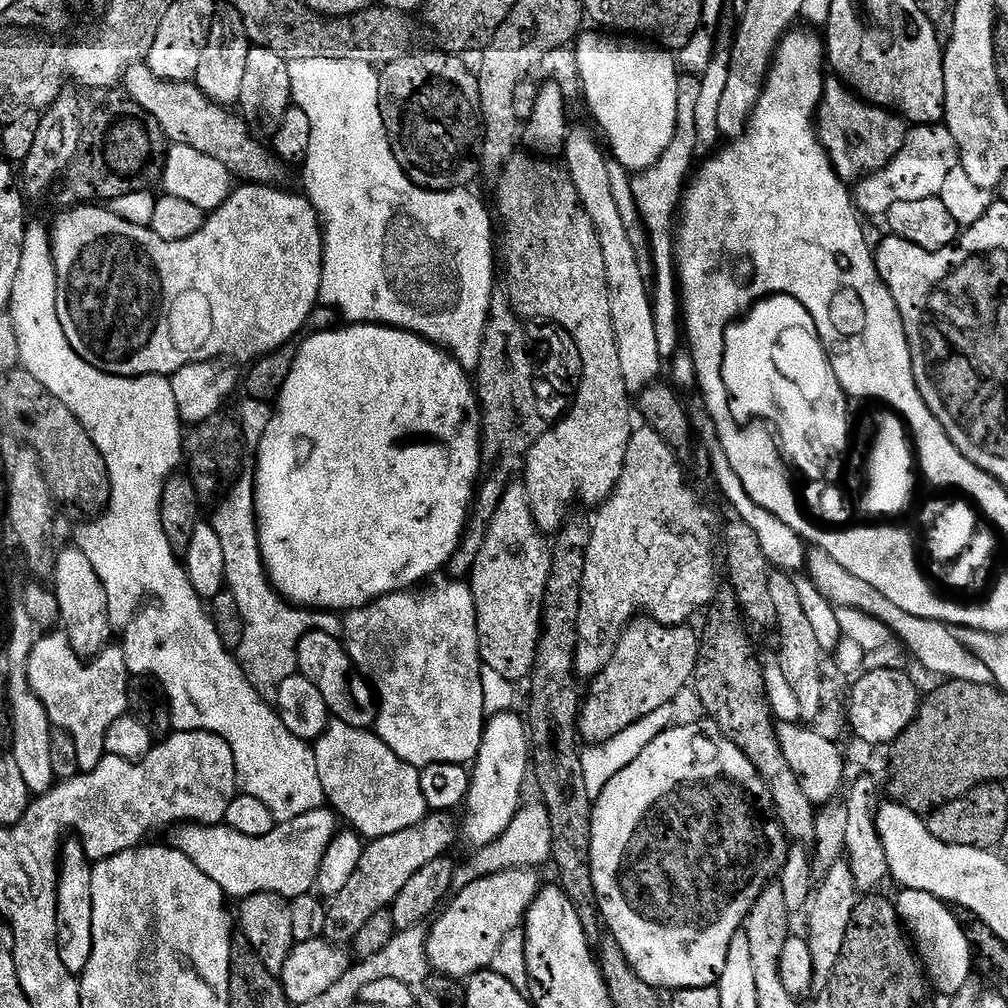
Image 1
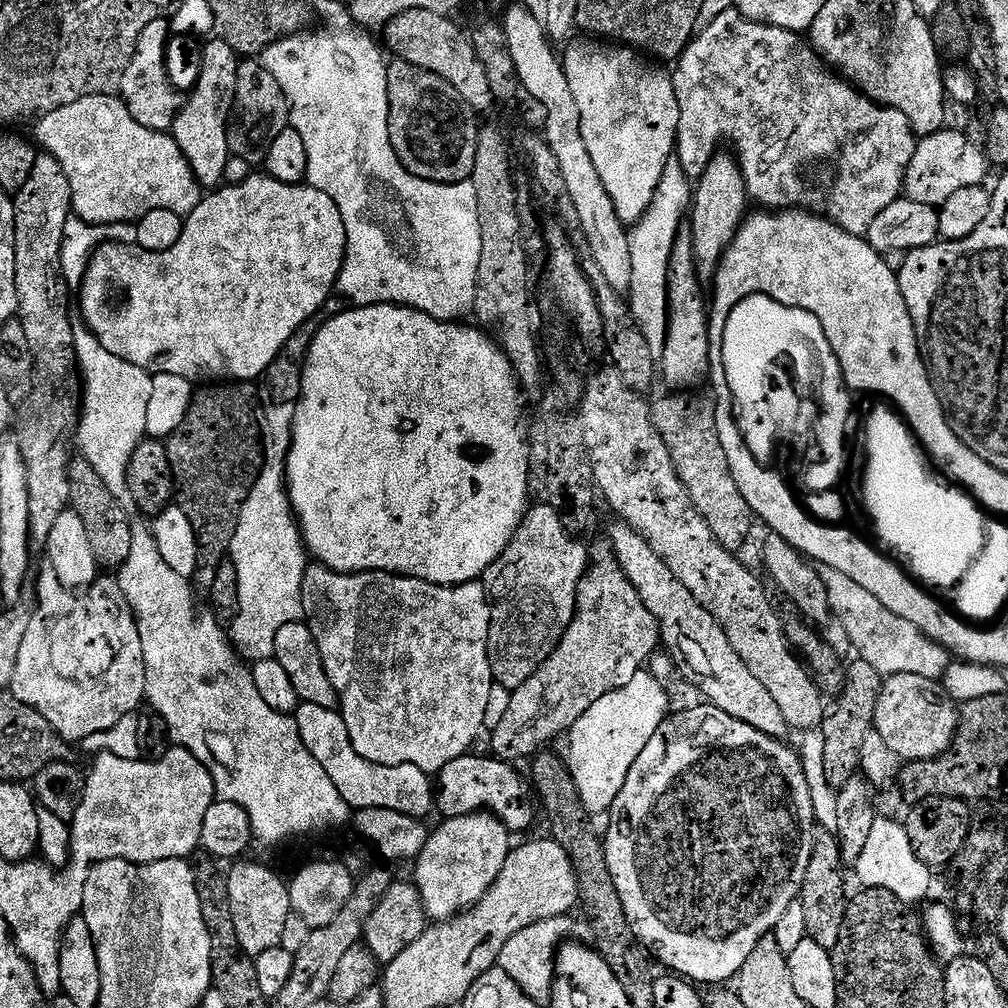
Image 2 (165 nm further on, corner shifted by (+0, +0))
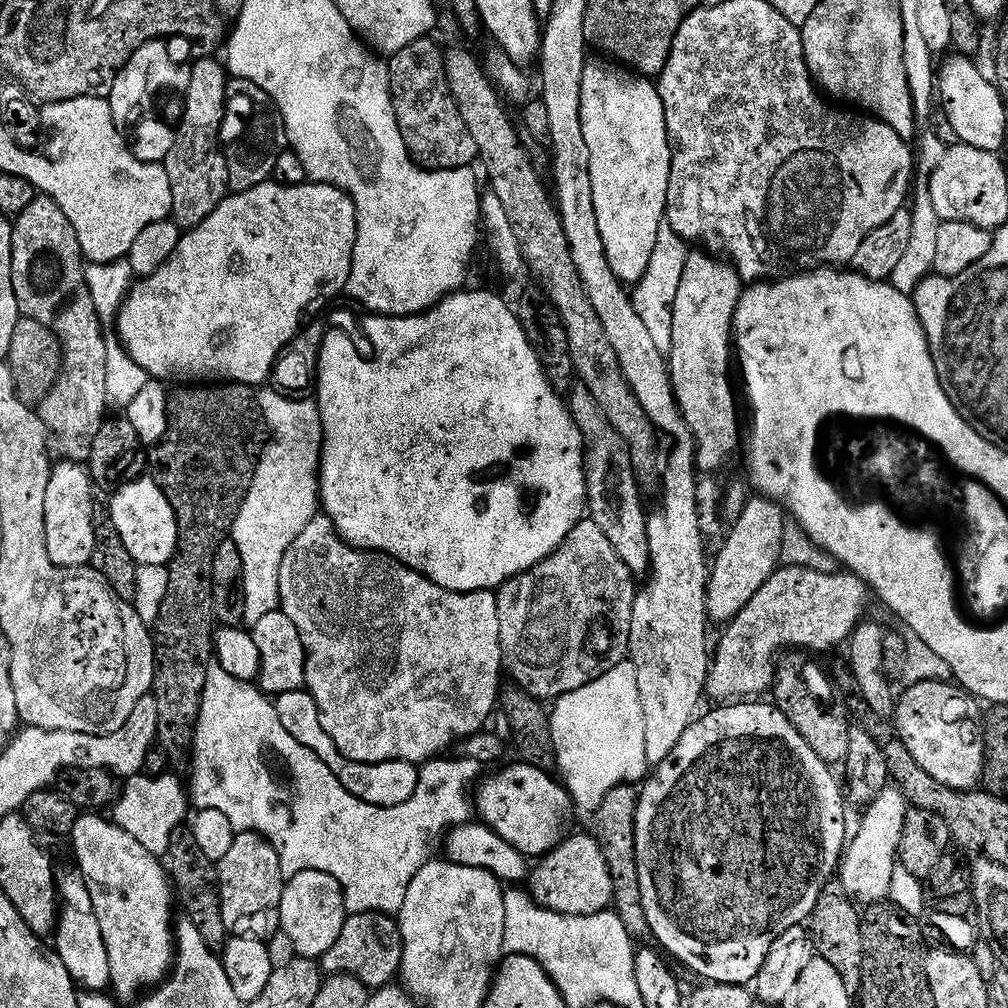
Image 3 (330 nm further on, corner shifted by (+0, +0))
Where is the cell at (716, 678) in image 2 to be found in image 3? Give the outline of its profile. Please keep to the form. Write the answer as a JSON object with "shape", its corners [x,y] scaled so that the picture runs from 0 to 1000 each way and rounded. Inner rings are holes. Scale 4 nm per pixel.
{"shape":[[[570,380],[563,393],[563,402],[570,415],[571,425],[577,436],[579,446],[579,473],[582,476],[581,506],[583,514],[596,523],[602,537],[613,554],[625,562],[627,570],[635,573],[647,563],[645,534],[643,533],[643,508],[635,494],[631,478],[632,471],[624,454],[619,437],[603,421],[596,405],[579,381]],[[567,389],[566,393],[565,390]],[[639,567],[639,568],[638,568]]]}

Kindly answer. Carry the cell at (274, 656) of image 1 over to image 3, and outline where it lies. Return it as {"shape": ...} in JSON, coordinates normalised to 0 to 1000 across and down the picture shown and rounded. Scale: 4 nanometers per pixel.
{"shape":[[[267,387],[261,393],[266,417],[274,425],[274,440],[266,444],[261,464],[254,473],[253,484],[242,503],[242,511],[234,521],[226,516],[222,529],[235,540],[242,563],[240,590],[242,595],[242,616],[252,621],[264,613],[264,609],[278,603],[278,563],[280,554],[292,534],[308,522],[315,510],[317,499],[317,449],[319,426],[317,406],[310,395],[290,397],[280,390]]]}

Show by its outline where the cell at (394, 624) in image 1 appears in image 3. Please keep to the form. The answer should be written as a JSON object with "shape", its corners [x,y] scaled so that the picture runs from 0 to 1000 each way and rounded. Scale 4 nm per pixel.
{"shape":[[[314,510],[292,534],[292,542],[284,546],[278,563],[278,603],[296,621],[296,629],[302,642],[302,683],[312,692],[319,716],[319,724],[327,728],[331,740],[344,754],[356,758],[378,758],[384,754],[398,754],[414,760],[420,760],[426,754],[432,754],[448,737],[477,725],[484,718],[484,702],[487,702],[489,687],[492,684],[493,644],[492,644],[492,607],[489,596],[491,586],[483,587],[447,587],[407,565],[391,553],[378,548],[364,548],[358,544],[349,544],[333,531],[333,523],[327,513]]]}

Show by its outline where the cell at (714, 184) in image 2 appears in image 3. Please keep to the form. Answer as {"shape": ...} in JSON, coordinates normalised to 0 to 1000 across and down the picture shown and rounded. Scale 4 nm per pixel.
{"shape":[[[684,249],[681,264],[677,267],[677,280],[673,283],[673,296],[669,296],[669,339],[665,368],[675,410],[679,413],[685,435],[690,440],[690,463],[698,469],[712,467],[734,437],[734,409],[730,406],[730,389],[726,386],[726,373],[722,368],[728,365],[726,320],[734,299],[736,279],[725,261],[701,249],[693,249]]]}

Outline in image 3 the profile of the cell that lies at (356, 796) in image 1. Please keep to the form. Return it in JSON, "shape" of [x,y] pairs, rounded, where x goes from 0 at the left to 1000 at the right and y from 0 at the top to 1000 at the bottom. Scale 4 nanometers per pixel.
{"shape":[[[304,685],[280,688],[273,691],[272,697],[276,704],[276,712],[280,720],[284,720],[288,732],[304,740],[304,744],[315,748],[315,752],[319,752],[319,756],[327,760],[331,772],[335,772],[335,776],[339,776],[341,783],[351,788],[351,792],[368,798],[370,801],[382,799],[386,795],[384,792],[395,792],[398,799],[411,792],[411,784],[415,784],[415,772],[417,771],[417,762],[414,759],[398,754],[384,754],[378,758],[356,758],[350,754],[344,754],[335,744],[335,740],[331,740],[327,728],[319,724],[315,700]]]}

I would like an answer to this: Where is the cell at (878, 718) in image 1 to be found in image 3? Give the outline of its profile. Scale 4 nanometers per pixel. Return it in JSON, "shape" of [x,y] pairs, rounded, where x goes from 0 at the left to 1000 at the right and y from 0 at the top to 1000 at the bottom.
{"shape":[[[935,676],[902,678],[898,683],[888,695],[888,729],[928,775],[946,785],[965,785],[976,772],[976,728],[961,688]]]}

